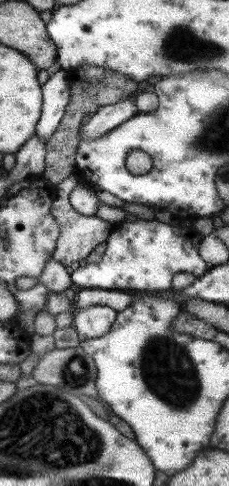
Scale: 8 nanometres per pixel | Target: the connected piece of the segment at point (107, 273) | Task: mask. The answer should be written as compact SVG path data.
M139 219L124 222L109 235L106 251L98 263L76 265L71 280L76 289L103 289L140 293L148 290L169 290L177 272L203 276L210 268L201 258L200 244L203 238L179 225L170 225L157 219Z

